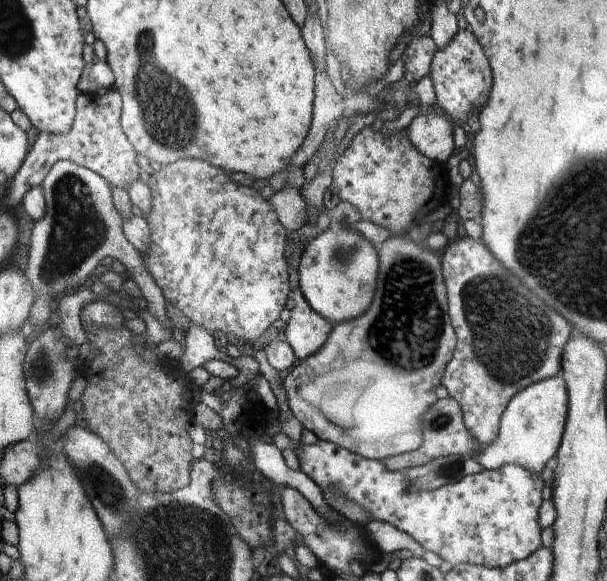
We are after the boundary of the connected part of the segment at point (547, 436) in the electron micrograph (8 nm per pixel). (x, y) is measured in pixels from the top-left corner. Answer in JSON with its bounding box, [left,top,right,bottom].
[476,375,569,474]

